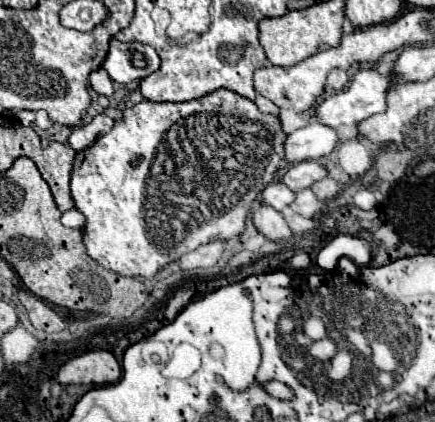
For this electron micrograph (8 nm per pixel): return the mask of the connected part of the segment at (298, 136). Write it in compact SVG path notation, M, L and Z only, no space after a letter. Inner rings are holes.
M318 120L306 124L304 128L288 134L284 142L286 160L302 162L328 156L338 144L338 132L330 126L322 126Z

